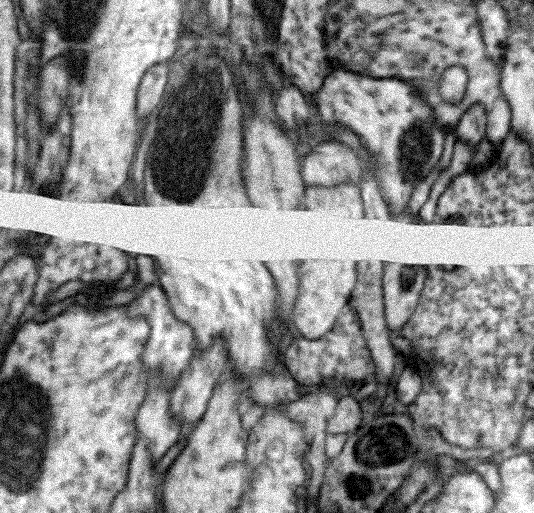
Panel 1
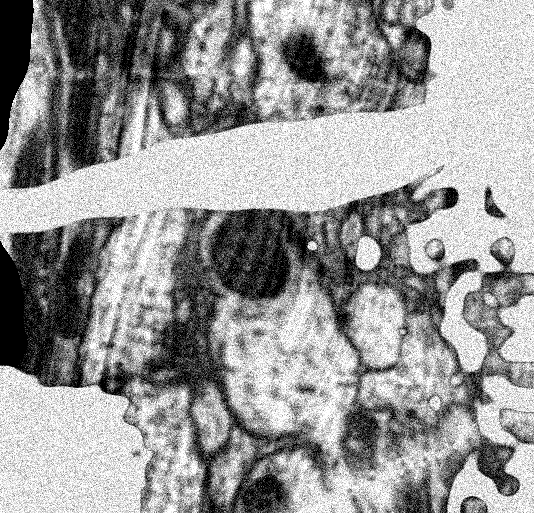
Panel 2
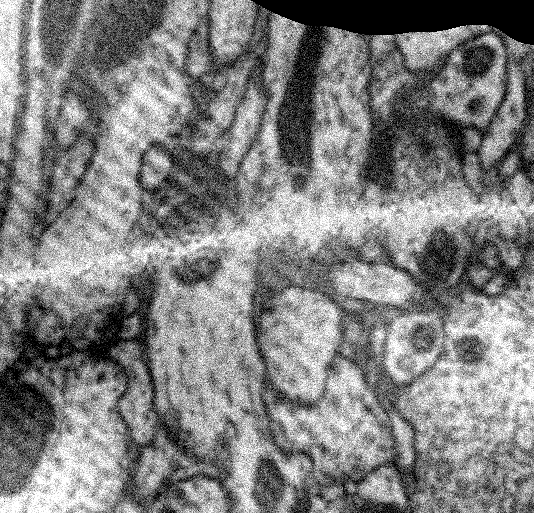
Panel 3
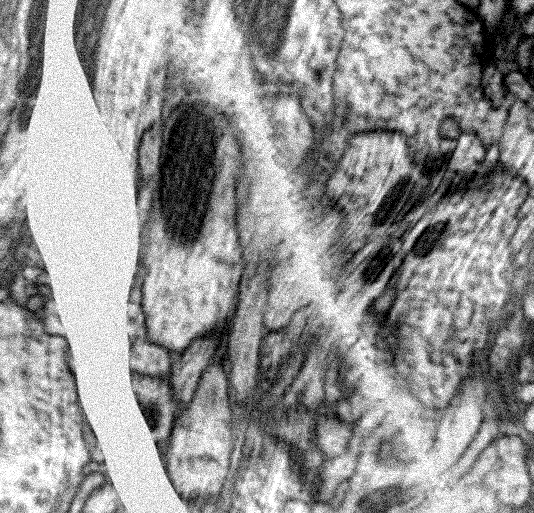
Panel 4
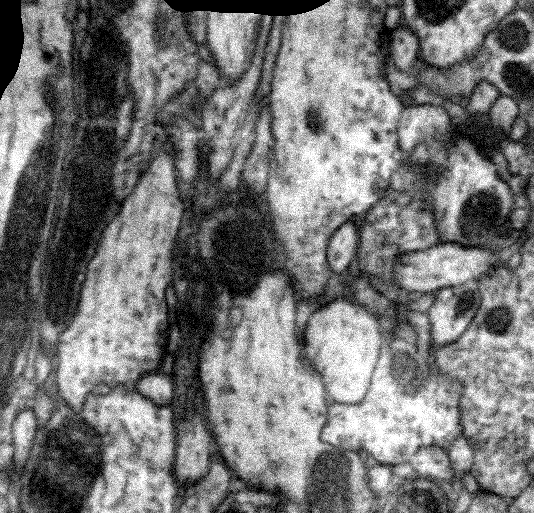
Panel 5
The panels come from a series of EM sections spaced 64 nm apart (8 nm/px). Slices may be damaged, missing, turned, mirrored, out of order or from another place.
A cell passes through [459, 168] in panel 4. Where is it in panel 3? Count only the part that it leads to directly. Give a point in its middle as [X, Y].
[491, 258]

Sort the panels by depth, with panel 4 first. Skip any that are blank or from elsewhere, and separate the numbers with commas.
4, 1, 3, 2, 5

